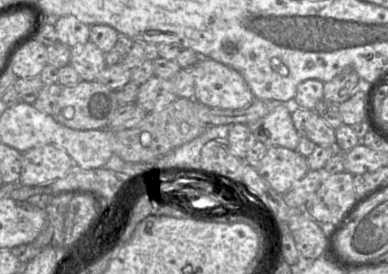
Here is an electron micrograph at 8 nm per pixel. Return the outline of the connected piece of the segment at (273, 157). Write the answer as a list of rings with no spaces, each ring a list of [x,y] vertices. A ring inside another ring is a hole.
[[[268,146],[257,168],[260,176],[280,194],[286,194],[310,170],[306,157],[296,150]]]

